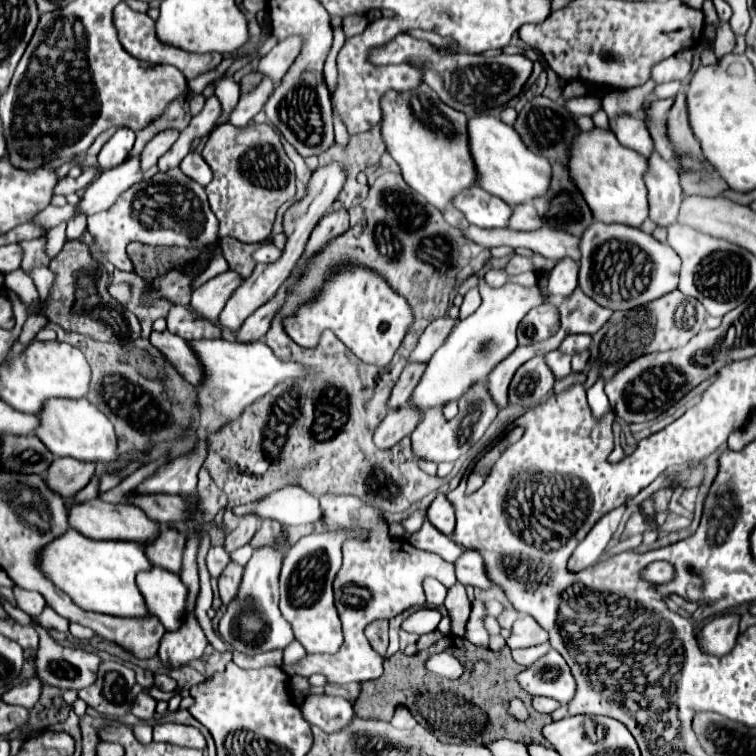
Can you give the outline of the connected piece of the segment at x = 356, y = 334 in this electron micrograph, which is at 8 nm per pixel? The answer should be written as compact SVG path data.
M349 266L335 274L321 290L319 298L311 304L305 304L297 314L285 320L287 334L301 346L313 348L319 340L321 330L331 328L339 340L353 350L357 358L367 364L387 366L399 348L407 328L411 324L411 308L407 300L391 292L391 286L383 282L381 276L367 268Z

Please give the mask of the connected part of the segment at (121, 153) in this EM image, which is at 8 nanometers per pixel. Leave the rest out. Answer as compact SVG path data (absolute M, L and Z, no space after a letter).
M119 128L105 142L105 146L101 148L101 152L99 152L99 166L103 170L119 166L127 158L129 150L133 148L133 142L135 142L135 132L129 130L129 128Z

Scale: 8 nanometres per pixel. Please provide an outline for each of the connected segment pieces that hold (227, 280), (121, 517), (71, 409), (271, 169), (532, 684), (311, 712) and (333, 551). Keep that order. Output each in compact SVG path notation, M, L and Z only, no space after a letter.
M227 270L211 280L207 280L203 286L199 286L191 296L191 306L209 320L217 320L221 310L225 308L227 300L233 296L235 288L239 288L245 282L245 278L235 272Z
M99 498L77 504L67 502L67 514L69 514L69 526L93 540L133 540L145 544L153 540L159 532L159 524L149 520L145 512L141 508L135 508L133 504L109 504Z
M51 398L43 402L43 408L37 414L39 426L35 428L35 436L51 450L53 456L63 458L71 456L83 462L113 462L117 460L117 438L111 422L95 408L89 400L79 398Z
M221 124L209 134L201 156L213 170L213 180L205 192L219 220L219 236L231 236L241 242L263 242L271 234L279 206L297 192L295 168L283 150L281 136L269 124L251 124L245 128Z
M549 650L537 662L519 672L515 680L527 694L555 698L561 704L571 700L575 694L575 680L571 670L557 650Z
M309 694L301 704L301 714L309 724L319 726L323 732L335 732L345 728L355 712L341 696Z
M311 532L303 536L297 544L293 544L283 560L283 570L279 576L281 586L281 602L279 610L283 618L291 624L295 638L303 644L303 648L313 652L337 652L343 644L341 620L337 616L337 608L333 606L333 580L341 568L341 542L345 534L329 534L329 532Z

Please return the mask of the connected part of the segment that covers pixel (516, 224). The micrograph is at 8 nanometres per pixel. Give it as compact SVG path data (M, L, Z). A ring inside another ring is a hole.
M531 202L513 206L513 214L509 218L507 228L511 228L511 230L537 230L541 226L543 226L543 222L539 222L539 216L537 216Z

